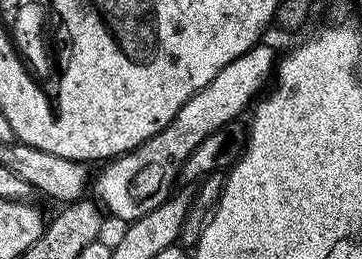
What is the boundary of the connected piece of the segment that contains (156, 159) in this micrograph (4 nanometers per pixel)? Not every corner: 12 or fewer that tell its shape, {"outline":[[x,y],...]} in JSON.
{"outline":[[276,54],[224,64],[92,190],[122,224],[170,198],[184,160],[267,89]]}

